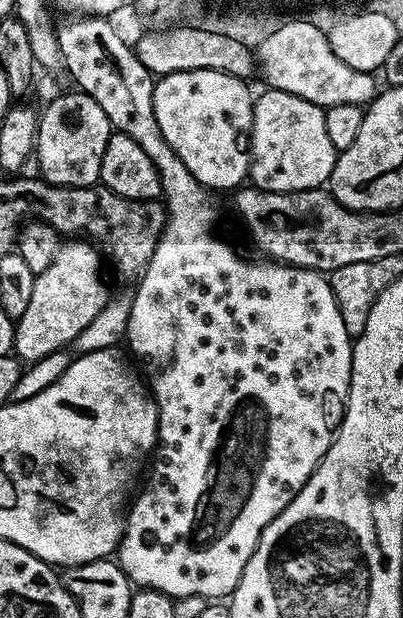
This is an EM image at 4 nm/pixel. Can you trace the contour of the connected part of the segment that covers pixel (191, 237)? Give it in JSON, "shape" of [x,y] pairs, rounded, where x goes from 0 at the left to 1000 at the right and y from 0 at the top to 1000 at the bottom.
{"shape":[[[196,26],[189,29],[171,29],[171,34],[139,44],[141,63],[146,65],[146,78],[151,79],[151,99],[159,112],[171,112],[171,120],[194,133],[199,144],[213,152],[223,152],[228,159],[246,168],[246,175],[256,175],[256,181],[270,191],[270,202],[283,212],[310,217],[325,227],[335,227],[335,233],[345,233],[345,239],[355,239],[355,246],[365,246],[365,252],[375,259],[375,265],[390,273],[395,285],[395,298],[400,299],[400,320],[412,343],[409,369],[400,375],[400,385],[390,392],[385,408],[375,414],[367,430],[360,434],[360,442],[350,445],[345,455],[337,458],[335,468],[340,471],[325,476],[325,487],[320,492],[320,516],[315,518],[315,531],[310,532],[308,552],[320,553],[320,566],[335,578],[350,579],[350,592],[360,597],[357,610],[365,613],[365,623],[377,636],[380,649],[390,654],[390,720],[375,736],[375,752],[367,756],[370,775],[360,780],[360,788],[340,799],[340,807],[328,807],[325,817],[318,820],[310,835],[310,858],[300,864],[300,877],[290,882],[290,893],[285,898],[288,908],[300,917],[300,924],[320,934],[323,942],[333,950],[357,951],[362,955],[392,955],[404,958],[417,968],[432,971],[452,968],[454,964],[504,964],[521,971],[558,971],[578,960],[578,953],[593,945],[593,939],[603,932],[603,919],[613,919],[613,906],[623,906],[623,900],[633,893],[638,877],[648,871],[650,861],[663,854],[663,848],[672,848],[672,841],[682,841],[682,835],[692,835],[692,828],[702,828],[702,822],[712,822],[712,816],[722,816],[722,809],[732,809],[732,803],[762,783],[762,777],[782,764],[782,757],[801,744],[801,738],[821,725],[829,709],[836,707],[836,694],[846,689],[846,678],[856,673],[856,652],[866,649],[866,617],[871,615],[871,595],[876,594],[876,553],[866,545],[861,531],[851,531],[851,511],[841,511],[841,498],[831,492],[831,479],[816,464],[816,451],[794,437],[764,437],[762,434],[742,434],[739,430],[710,430],[705,424],[680,424],[675,421],[645,421],[648,424],[625,424],[618,417],[596,417],[588,413],[588,405],[568,392],[556,392],[553,387],[538,380],[538,340],[529,335],[531,316],[521,312],[511,303],[501,301],[494,291],[484,291],[484,285],[464,272],[464,265],[454,265],[454,259],[444,259],[444,252],[424,239],[424,233],[414,233],[414,227],[395,214],[395,194],[385,194],[385,168],[380,167],[380,136],[385,131],[382,121],[372,120],[365,110],[355,110],[355,104],[340,94],[337,86],[308,68],[305,63],[290,57],[290,49],[278,42],[268,28],[228,28]]]}

